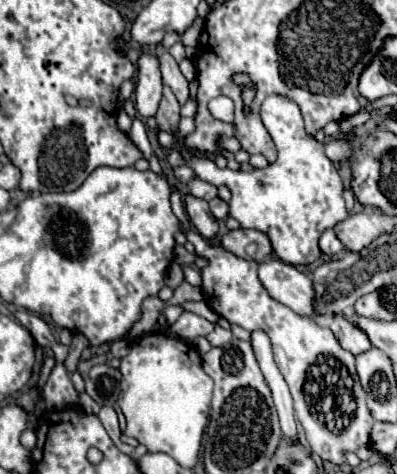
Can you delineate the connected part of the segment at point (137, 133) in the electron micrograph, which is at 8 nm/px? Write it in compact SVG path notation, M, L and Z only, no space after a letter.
M134 117L128 135L132 142L141 150L144 155L143 157L149 161L153 151L148 139L145 123L139 118Z

